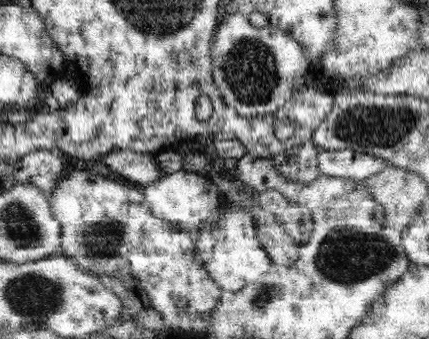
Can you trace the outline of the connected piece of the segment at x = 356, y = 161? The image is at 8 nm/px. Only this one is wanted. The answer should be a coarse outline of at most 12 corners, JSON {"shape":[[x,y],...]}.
{"shape":[[354,149],[320,150],[320,173],[364,181],[385,166]]}

